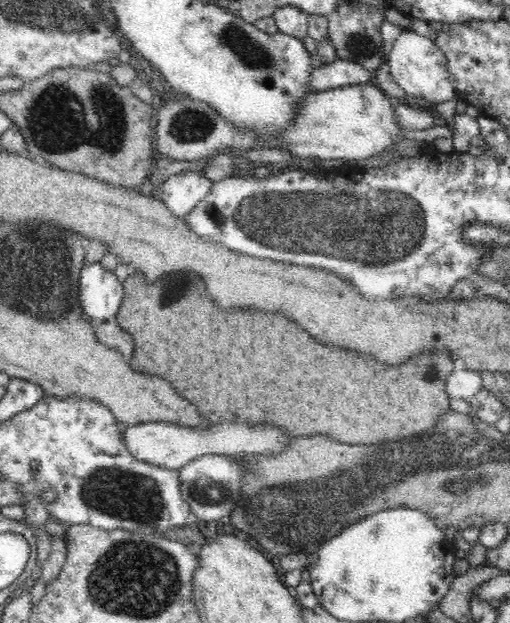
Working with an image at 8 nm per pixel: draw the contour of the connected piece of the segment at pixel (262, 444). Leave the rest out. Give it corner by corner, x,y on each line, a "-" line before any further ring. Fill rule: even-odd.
164,421
141,422
128,426
123,434
125,448
131,456
139,461
148,462
157,467
167,469
183,469
189,461
205,455
259,455
265,457
269,453
279,453
289,445
289,435
267,427
247,427
241,423
212,423
209,428
185,428
184,425
165,423

